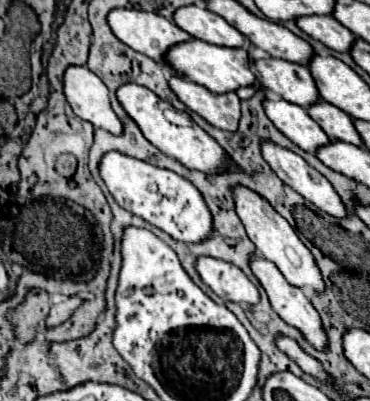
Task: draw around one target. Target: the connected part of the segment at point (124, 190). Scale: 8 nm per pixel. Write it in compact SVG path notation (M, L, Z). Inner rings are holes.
M108 152L100 162L100 174L114 200L128 212L144 218L152 226L170 234L178 242L200 244L212 234L212 214L198 188L176 172L152 166L148 162Z

